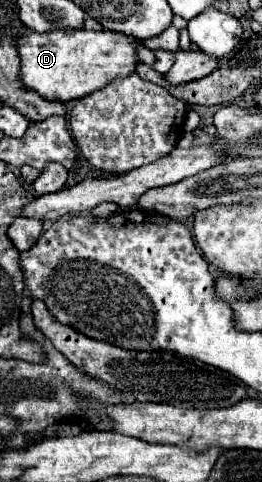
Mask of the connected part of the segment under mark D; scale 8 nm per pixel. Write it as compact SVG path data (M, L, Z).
M49 31L25 33L17 41L21 81L49 101L73 101L99 91L115 77L129 77L139 63L137 39L113 31Z

